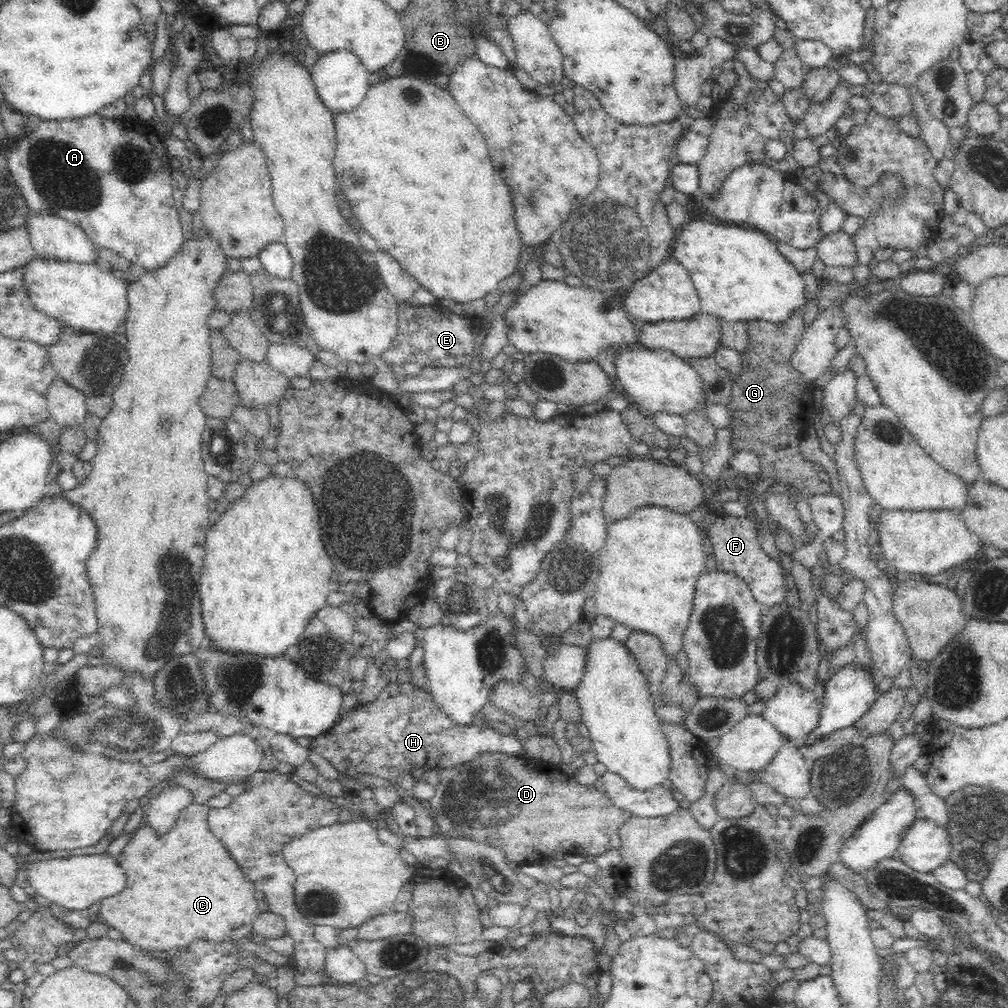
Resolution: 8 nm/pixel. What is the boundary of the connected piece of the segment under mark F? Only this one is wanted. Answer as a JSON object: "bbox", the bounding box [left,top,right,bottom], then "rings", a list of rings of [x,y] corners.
{"bbox":[709,511,786,608],"rings":[[[720,511],[709,528],[709,539],[713,546],[713,559],[720,570],[733,572],[748,583],[754,598],[762,608],[781,602],[786,598],[784,569],[776,558],[770,557],[762,549],[755,533],[756,520],[752,516],[734,516]]]}

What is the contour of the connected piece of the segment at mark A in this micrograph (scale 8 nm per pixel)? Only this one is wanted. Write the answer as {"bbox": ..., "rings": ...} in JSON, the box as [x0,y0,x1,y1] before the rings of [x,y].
{"bbox":[7,114,184,272],"rings":[[[100,114],[86,115],[76,120],[42,120],[42,124],[25,135],[18,142],[14,141],[14,146],[10,148],[7,158],[7,167],[13,176],[14,184],[17,186],[19,196],[24,197],[24,202],[32,211],[45,211],[46,213],[55,214],[62,217],[72,224],[80,227],[89,240],[97,248],[110,248],[118,254],[118,260],[129,260],[130,263],[142,266],[147,272],[156,272],[160,268],[164,268],[168,264],[168,260],[172,260],[178,254],[178,250],[182,248],[184,238],[182,237],[182,227],[178,220],[179,210],[176,209],[174,201],[174,188],[170,184],[170,174],[173,168],[172,155],[169,154],[166,145],[152,129],[142,130],[139,124],[128,120],[124,117],[120,119],[106,118]]]}

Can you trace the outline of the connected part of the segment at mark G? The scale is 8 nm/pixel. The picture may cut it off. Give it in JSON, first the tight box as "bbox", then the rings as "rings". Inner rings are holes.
{"bbox":[726,314,831,502],"rings":[[[798,314],[798,330],[792,325],[776,325],[760,319],[745,320],[747,324],[748,344],[740,354],[740,374],[733,378],[733,392],[728,406],[732,422],[726,426],[730,438],[729,458],[740,450],[753,452],[761,460],[761,475],[774,479],[779,485],[788,484],[794,494],[807,502],[815,495],[831,491],[831,484],[826,470],[819,464],[804,459],[800,454],[802,440],[808,435],[806,424],[808,412],[814,409],[812,398],[806,398],[806,406],[801,406],[803,392],[810,392],[810,382],[803,374],[792,367],[791,360],[795,346],[802,338],[804,323]]]}

